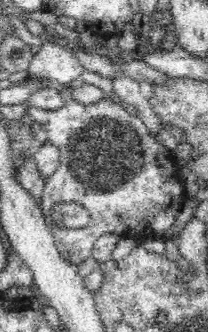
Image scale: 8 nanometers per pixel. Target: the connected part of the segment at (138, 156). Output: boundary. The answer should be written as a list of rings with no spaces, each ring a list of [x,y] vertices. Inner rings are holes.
[[[70,99],[68,103],[64,103],[64,106],[58,110],[42,110],[34,105],[25,105],[25,112],[30,115],[30,118],[33,122],[38,122],[41,127],[44,129],[43,137],[48,138],[53,146],[58,148],[60,152],[59,157],[59,166],[58,170],[52,175],[48,175],[46,178],[45,186],[43,187],[43,193],[40,195],[39,208],[45,217],[45,223],[48,225],[48,228],[52,231],[54,242],[56,248],[59,250],[60,256],[67,260],[68,263],[72,265],[80,265],[88,256],[91,255],[91,250],[94,248],[94,242],[103,234],[110,232],[116,234],[119,238],[133,238],[136,242],[140,242],[142,239],[147,239],[148,237],[158,237],[164,242],[168,239],[172,239],[173,235],[168,235],[166,231],[170,228],[173,222],[176,220],[177,215],[179,214],[181,208],[183,207],[186,200],[185,184],[179,180],[180,169],[176,164],[173,157],[170,156],[168,151],[164,151],[156,143],[154,136],[150,134],[148,128],[144,125],[144,121],[138,118],[136,115],[132,115],[126,111],[120,105],[109,99],[102,99],[95,103],[79,103]],[[66,202],[76,202],[77,204],[82,204],[88,213],[90,214],[90,223],[84,228],[78,228],[78,230],[72,230],[71,228],[62,228],[61,226],[56,226],[52,219],[52,208],[56,204],[66,204]]]

